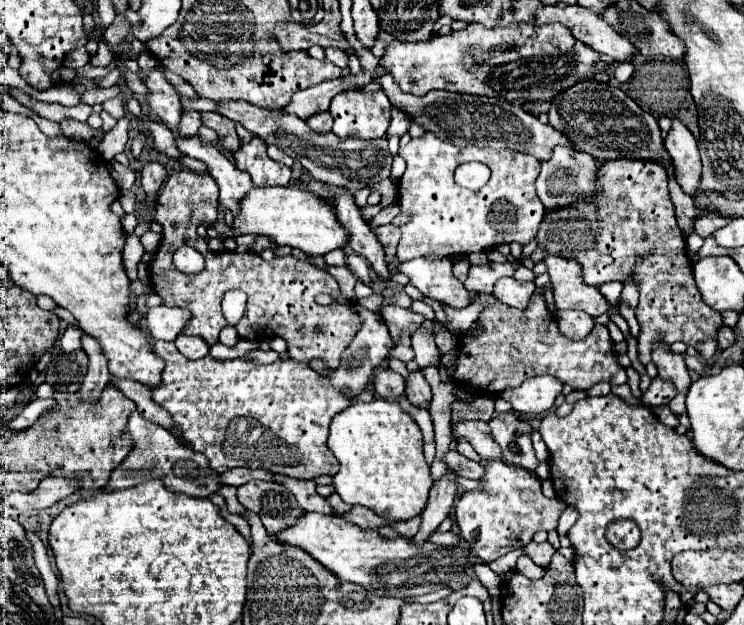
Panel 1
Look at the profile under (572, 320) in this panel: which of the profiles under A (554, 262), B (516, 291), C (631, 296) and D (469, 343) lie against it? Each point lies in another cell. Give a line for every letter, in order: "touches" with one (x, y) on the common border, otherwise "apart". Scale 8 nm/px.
A: touches (578, 310)
B: apart
C: apart
D: touches (568, 337)

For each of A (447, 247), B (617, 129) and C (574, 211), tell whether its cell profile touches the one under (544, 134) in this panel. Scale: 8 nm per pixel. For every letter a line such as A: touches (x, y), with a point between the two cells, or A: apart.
A: touches (482, 147)
B: touches (560, 132)
C: apart

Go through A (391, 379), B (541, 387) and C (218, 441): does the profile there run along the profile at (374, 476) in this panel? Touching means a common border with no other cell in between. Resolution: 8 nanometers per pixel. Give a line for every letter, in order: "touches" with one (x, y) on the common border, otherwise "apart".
A: touches (386, 399)
B: apart
C: touches (328, 437)

